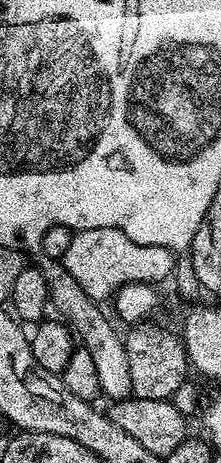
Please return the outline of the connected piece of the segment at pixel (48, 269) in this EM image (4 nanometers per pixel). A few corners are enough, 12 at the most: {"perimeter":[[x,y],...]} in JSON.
{"perimeter":[[43,257],[52,310],[91,354],[102,394],[133,391],[124,336],[62,260]]}

